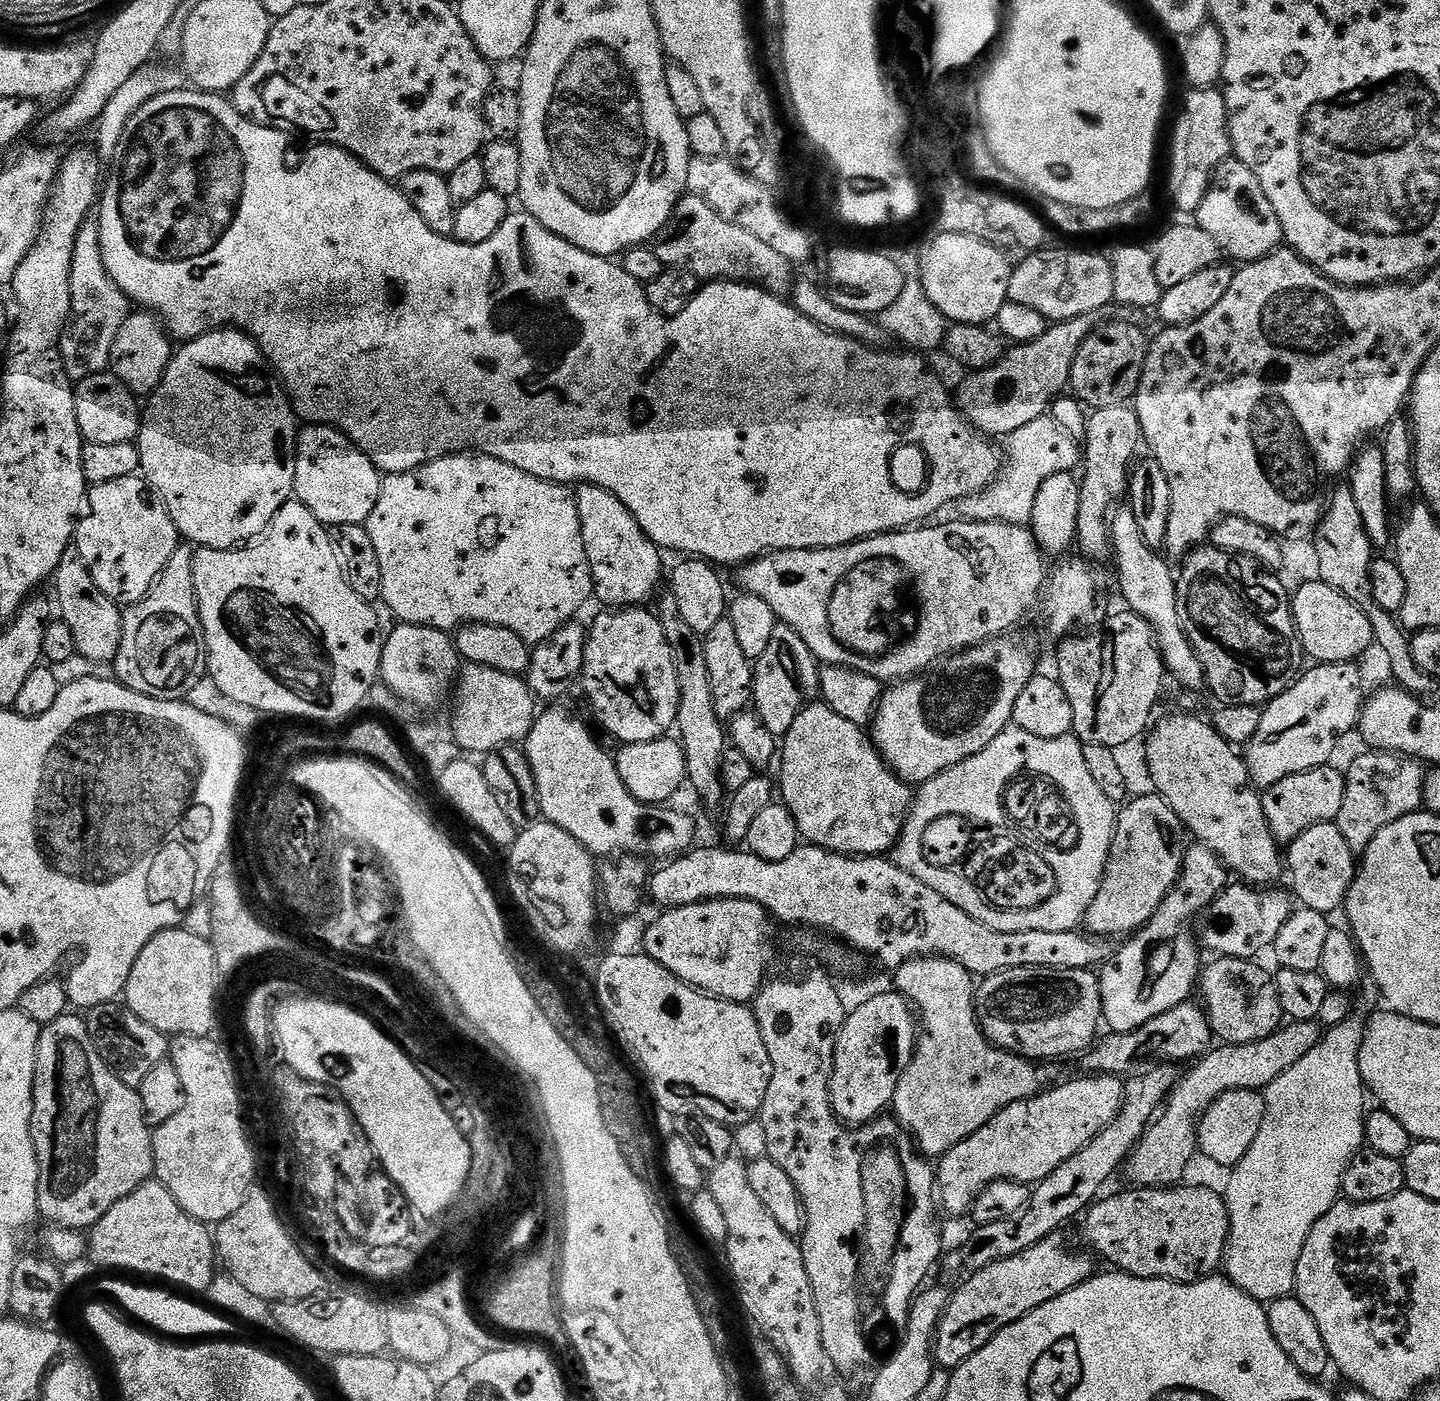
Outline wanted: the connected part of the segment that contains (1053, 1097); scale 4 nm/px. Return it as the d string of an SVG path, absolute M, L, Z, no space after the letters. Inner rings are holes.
M1099 1074L1081 1075L1081 1080L1072 1080L1069 1084L1049 1087L1038 1096L1028 1100L1019 1100L994 1114L982 1130L970 1134L958 1146L954 1146L945 1156L939 1157L938 1167L934 1172L938 1204L952 1216L971 1213L972 1204L980 1197L982 1190L999 1180L1013 1180L1025 1186L1035 1186L1046 1179L1066 1158L1074 1158L1082 1146L1086 1146L1120 1113L1124 1105L1125 1081L1119 1076L1101 1076Z

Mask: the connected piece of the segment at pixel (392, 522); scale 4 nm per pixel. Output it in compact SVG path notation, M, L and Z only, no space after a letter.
M457 454L443 456L429 464L423 464L413 472L403 472L397 476L383 477L378 502L370 510L367 525L370 539L374 541L374 550L378 554L378 566L382 566L382 604L385 604L402 624L430 626L449 634L455 633L465 624L493 624L506 630L514 630L529 646L535 646L550 638L554 630L575 621L580 607L593 599L592 571L586 558L586 546L582 542L582 526L578 518L576 497L571 487L551 484L548 480L534 478L506 462L493 456L479 454Z

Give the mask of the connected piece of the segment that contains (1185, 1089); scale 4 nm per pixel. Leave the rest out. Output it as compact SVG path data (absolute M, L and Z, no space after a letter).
M1288 1022L1280 1027L1277 1032L1270 1034L1270 1038L1262 1038L1258 1042L1249 1044L1225 1044L1213 1047L1204 1053L1191 1065L1189 1072L1185 1071L1176 1085L1172 1087L1172 1093L1164 1101L1158 1115L1149 1124L1144 1132L1144 1136L1136 1143L1126 1163L1123 1165L1123 1175L1128 1175L1129 1185L1138 1188L1166 1188L1176 1186L1181 1183L1184 1171L1188 1168L1188 1163L1192 1160L1192 1155L1197 1155L1196 1131L1200 1125L1200 1120L1206 1114L1208 1107L1212 1105L1222 1094L1230 1090L1250 1090L1255 1092L1263 1090L1278 1078L1278 1074L1286 1074L1290 1066L1295 1066L1305 1054L1310 1054L1314 1046L1323 1038L1325 1029L1319 1028L1316 1022Z

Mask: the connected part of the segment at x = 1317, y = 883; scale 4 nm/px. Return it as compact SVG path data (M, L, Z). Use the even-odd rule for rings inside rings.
M1335 822L1310 826L1310 830L1298 834L1298 838L1294 838L1286 848L1286 876L1292 879L1291 891L1295 899L1310 910L1325 914L1341 911L1357 867L1357 853L1352 852Z

